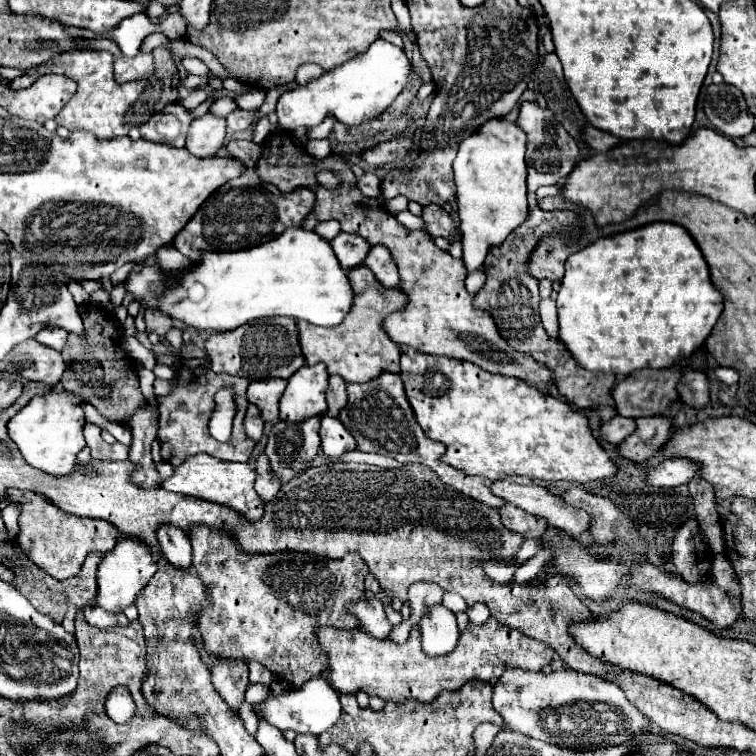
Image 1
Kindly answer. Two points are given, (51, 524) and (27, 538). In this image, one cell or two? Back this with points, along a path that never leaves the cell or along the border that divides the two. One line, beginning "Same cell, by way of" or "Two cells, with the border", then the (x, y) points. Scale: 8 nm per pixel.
Same cell, by way of (26, 537)

